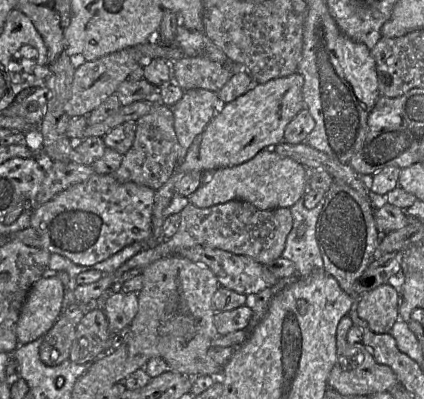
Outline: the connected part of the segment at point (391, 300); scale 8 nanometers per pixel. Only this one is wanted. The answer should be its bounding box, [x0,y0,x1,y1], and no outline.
[357,280,399,333]

